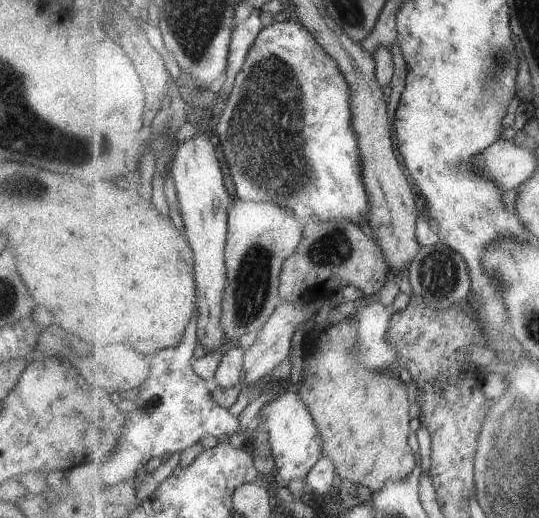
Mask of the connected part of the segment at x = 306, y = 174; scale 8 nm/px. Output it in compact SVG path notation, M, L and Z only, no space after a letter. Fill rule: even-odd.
M290 18L283 22L272 22L263 27L257 40L253 42L249 49L246 61L236 75L234 87L226 108L221 116L216 118L218 138L223 142L223 152L231 168L232 180L237 184L237 197L244 201L263 202L271 201L276 205L290 209L295 216L306 222L309 220L319 222L335 221L342 219L349 222L361 222L369 218L370 196L368 195L366 184L364 183L363 161L360 155L358 134L354 129L354 116L352 115L352 90L347 82L346 76L342 73L338 62L331 58L330 54L323 50L317 39L308 31L297 18Z

